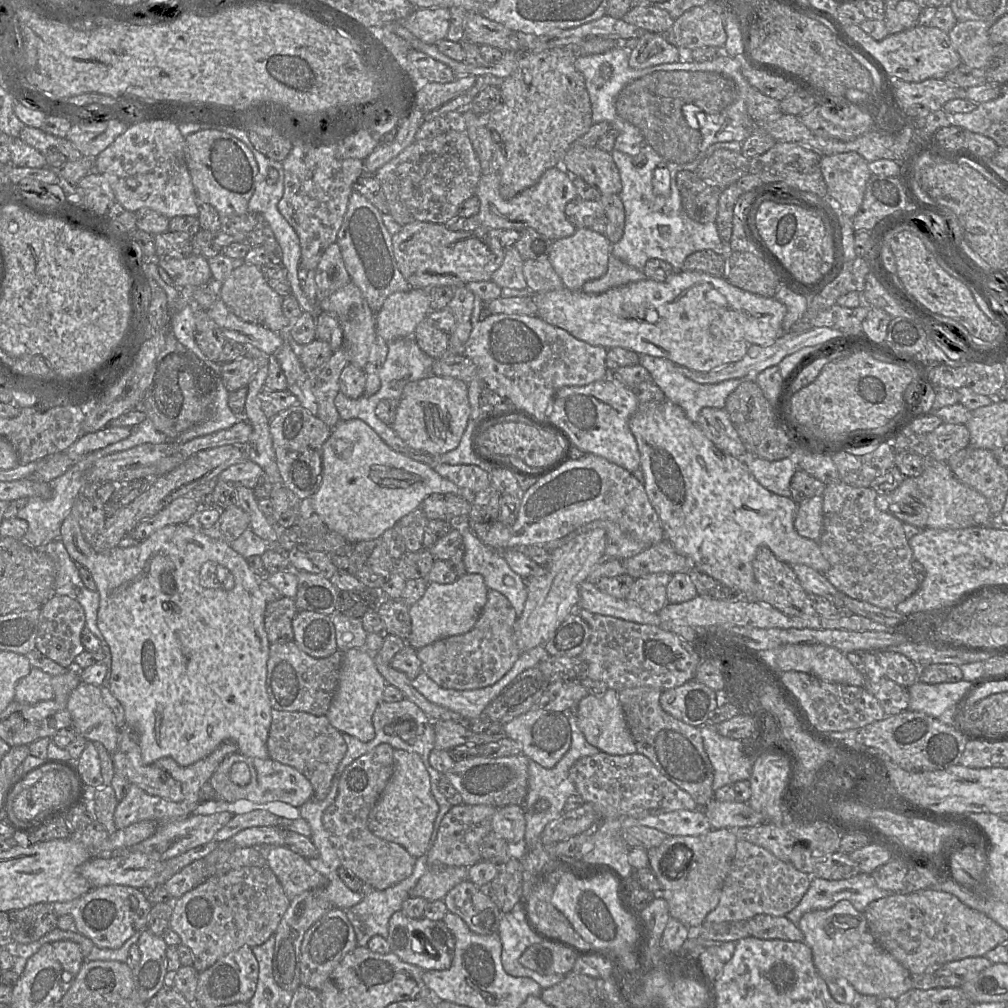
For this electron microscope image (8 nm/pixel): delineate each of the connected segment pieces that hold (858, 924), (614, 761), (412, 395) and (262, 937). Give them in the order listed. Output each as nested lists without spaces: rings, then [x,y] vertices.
[[[840,901],[826,910],[808,912],[802,916],[798,926],[823,978],[846,980],[861,994],[881,999],[897,1000],[913,988],[911,973],[875,941],[865,912],[858,911],[849,901]]]
[[[600,752],[579,759],[569,771],[578,793],[591,803],[602,819],[621,816],[643,818],[676,810],[697,810],[700,806],[683,789],[665,777],[646,756],[610,755]]]
[[[432,374],[405,385],[391,427],[412,449],[440,456],[458,447],[471,414],[468,384],[449,376]]]
[[[268,865],[246,866],[210,877],[174,900],[169,927],[190,948],[192,966],[201,973],[244,945],[252,948],[266,942],[276,932],[290,901]]]

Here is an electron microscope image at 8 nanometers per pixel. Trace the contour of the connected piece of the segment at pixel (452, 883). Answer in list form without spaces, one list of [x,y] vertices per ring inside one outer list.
[[[448,866],[442,873],[427,871],[411,889],[410,897],[421,897],[428,902],[442,900],[460,882],[468,879],[468,868]]]

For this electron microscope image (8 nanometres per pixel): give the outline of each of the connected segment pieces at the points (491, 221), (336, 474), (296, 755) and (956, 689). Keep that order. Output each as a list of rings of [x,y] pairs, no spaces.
[[[553,167],[544,172],[532,187],[523,190],[512,199],[505,200],[500,195],[499,173],[481,175],[476,193],[480,201],[478,218],[482,228],[488,230],[516,229],[522,231],[533,228],[552,241],[572,236],[576,228],[565,215],[566,205],[578,196],[573,177],[562,167]]]
[[[352,418],[346,421],[340,421],[338,425],[332,430],[332,433],[329,436],[329,438],[323,444],[321,482],[317,492],[311,498],[316,513],[321,517],[327,528],[344,537],[350,545],[354,545],[361,541],[368,541],[382,537],[383,533],[387,529],[394,527],[402,517],[418,508],[421,508],[423,501],[429,495],[434,493],[451,493],[466,499],[470,503],[473,502],[475,497],[475,493],[466,488],[461,488],[452,481],[442,477],[431,466],[422,462],[418,462],[400,452],[393,450],[381,439],[381,437],[374,431],[374,429],[371,428],[367,423],[365,423],[361,419]]]
[[[272,708],[267,750],[271,759],[291,766],[303,774],[314,790],[313,799],[323,800],[331,788],[337,767],[346,753],[342,733],[334,728],[327,717],[307,712],[289,712]]]
[[[918,680],[908,687],[908,709],[938,718],[949,707],[955,705],[969,685],[970,682],[965,680],[939,684],[926,684]]]

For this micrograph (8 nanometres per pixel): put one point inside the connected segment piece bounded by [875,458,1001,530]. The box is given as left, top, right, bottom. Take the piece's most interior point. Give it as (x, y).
(936, 499)

